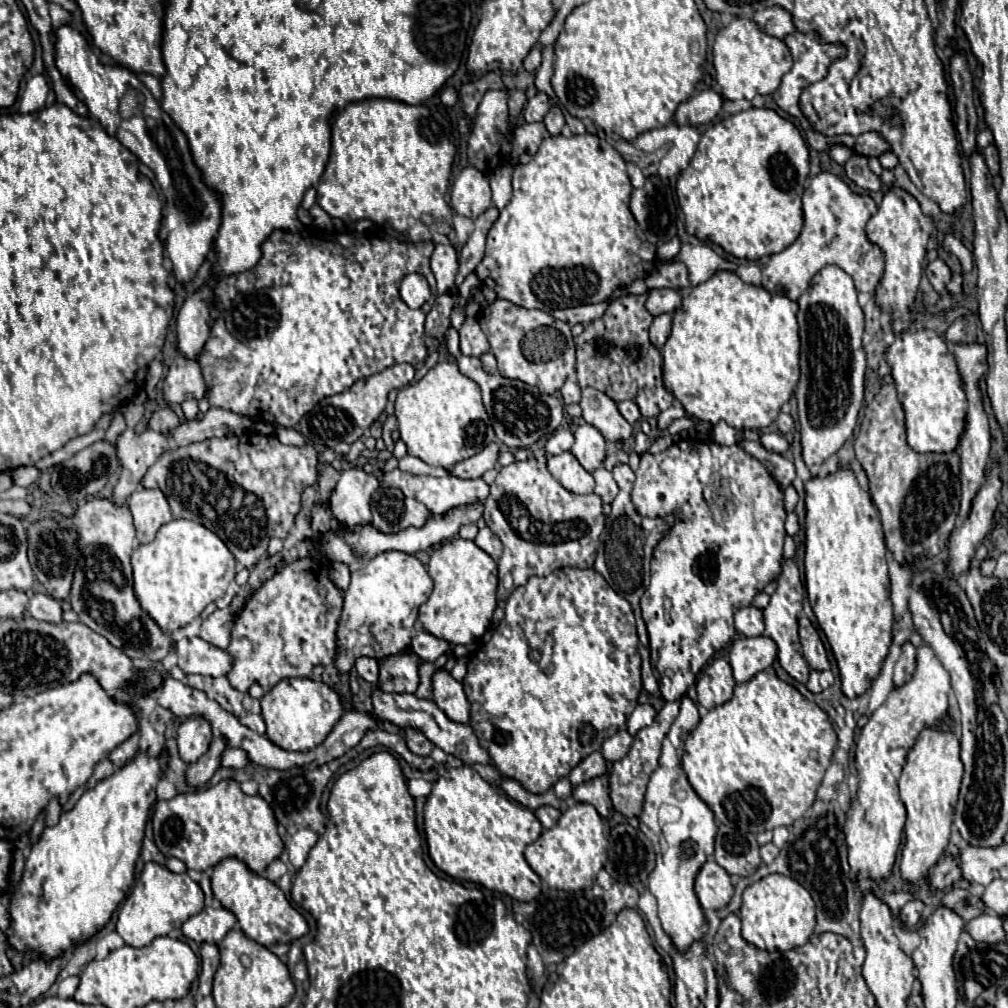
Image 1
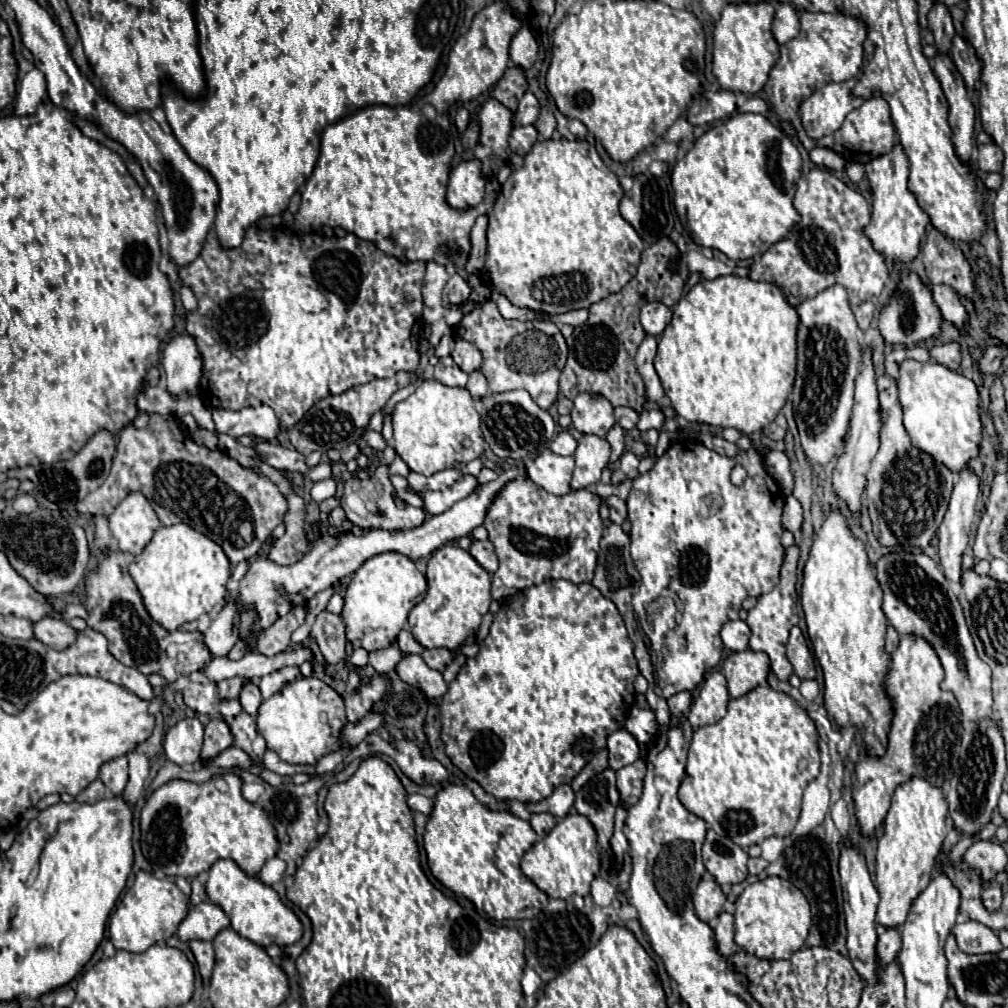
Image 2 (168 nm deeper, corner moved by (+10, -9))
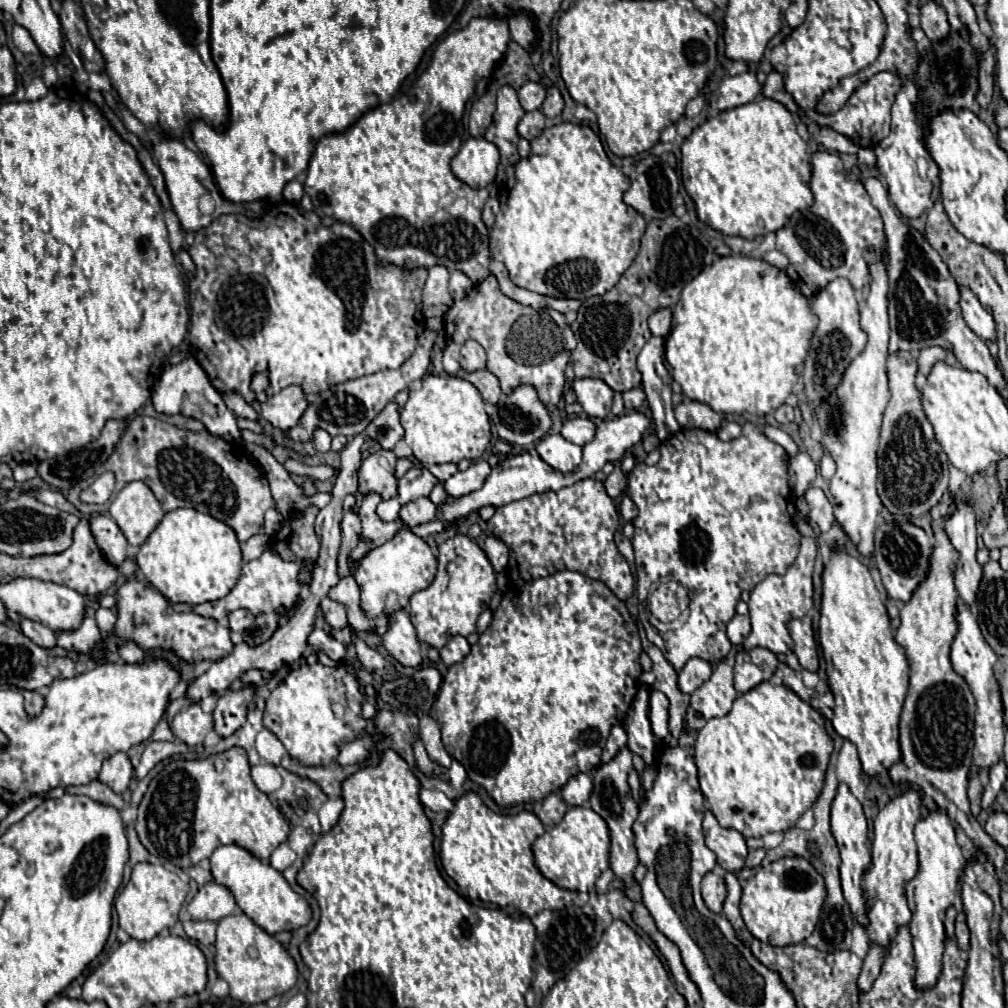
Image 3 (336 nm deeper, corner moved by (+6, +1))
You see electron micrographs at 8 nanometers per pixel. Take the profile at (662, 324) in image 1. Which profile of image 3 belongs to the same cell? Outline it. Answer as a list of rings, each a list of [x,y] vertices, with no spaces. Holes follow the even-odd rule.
[[[650,337],[646,345],[642,347],[638,355],[638,371],[642,373],[642,387],[646,391],[652,417],[656,423],[656,435],[660,441],[668,439],[676,431],[680,431],[680,425],[674,419],[672,411],[672,377],[664,365],[664,339],[662,337]]]

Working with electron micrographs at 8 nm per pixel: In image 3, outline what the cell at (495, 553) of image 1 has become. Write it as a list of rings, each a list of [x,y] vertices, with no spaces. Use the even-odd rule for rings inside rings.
[[[488,537],[488,539],[486,539],[486,545],[484,545],[484,551],[486,551],[486,555],[488,555],[494,571],[500,573],[500,571],[506,569],[506,565],[508,565],[508,555],[510,555],[510,553],[508,553],[508,547],[506,547],[500,539]]]

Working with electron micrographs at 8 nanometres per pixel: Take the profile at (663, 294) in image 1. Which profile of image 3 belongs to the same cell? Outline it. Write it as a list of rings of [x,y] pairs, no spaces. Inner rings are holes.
[[[660,309],[660,311],[656,311],[648,319],[648,323],[650,323],[652,335],[656,335],[656,337],[668,337],[670,327],[672,327],[672,311],[670,309]]]

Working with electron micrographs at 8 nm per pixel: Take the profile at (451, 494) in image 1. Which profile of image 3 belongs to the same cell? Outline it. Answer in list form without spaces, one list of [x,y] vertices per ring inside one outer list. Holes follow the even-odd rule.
[[[478,459],[466,471],[458,471],[456,475],[452,475],[444,483],[444,489],[450,497],[462,497],[472,491],[478,491],[488,475],[490,475],[490,465],[484,459]]]

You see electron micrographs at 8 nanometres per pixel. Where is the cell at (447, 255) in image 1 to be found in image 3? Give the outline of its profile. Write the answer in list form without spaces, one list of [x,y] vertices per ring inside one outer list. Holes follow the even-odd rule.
[[[436,265],[428,269],[428,279],[422,291],[424,301],[424,317],[444,317],[446,311],[452,307],[452,297],[448,293],[448,269]]]

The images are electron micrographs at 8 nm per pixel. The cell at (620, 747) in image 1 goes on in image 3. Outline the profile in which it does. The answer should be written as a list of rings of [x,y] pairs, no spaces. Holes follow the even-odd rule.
[[[642,687],[624,719],[624,727],[628,733],[628,747],[632,753],[640,755],[644,763],[650,767],[656,763],[656,737],[652,735],[652,727],[648,723],[648,695],[650,689]]]

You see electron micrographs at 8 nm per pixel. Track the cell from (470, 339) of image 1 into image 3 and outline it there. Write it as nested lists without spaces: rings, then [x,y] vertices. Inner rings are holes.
[[[466,341],[462,345],[462,357],[464,357],[464,363],[460,363],[460,367],[466,371],[466,373],[472,373],[472,371],[478,371],[478,369],[486,369],[486,353],[482,349],[480,343],[476,341]]]

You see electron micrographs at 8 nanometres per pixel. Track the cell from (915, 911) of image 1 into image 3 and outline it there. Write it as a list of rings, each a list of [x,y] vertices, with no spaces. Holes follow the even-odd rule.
[[[876,945],[870,947],[868,955],[864,957],[864,965],[862,965],[862,971],[860,971],[860,977],[858,977],[858,991],[864,993],[864,991],[870,991],[874,979],[878,977],[880,973],[880,967],[884,963],[884,951]]]

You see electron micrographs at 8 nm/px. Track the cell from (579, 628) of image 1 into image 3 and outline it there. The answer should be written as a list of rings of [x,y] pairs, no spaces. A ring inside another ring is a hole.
[[[562,571],[562,573],[548,575],[546,579],[524,583],[522,587],[504,593],[502,603],[494,611],[492,623],[480,635],[478,643],[472,645],[472,651],[460,663],[454,663],[448,667],[448,673],[442,681],[442,687],[434,703],[436,719],[442,729],[444,749],[448,751],[452,759],[464,765],[468,779],[482,785],[500,807],[542,801],[546,795],[558,793],[572,775],[592,773],[596,767],[600,767],[600,755],[602,755],[602,749],[612,725],[624,721],[624,715],[628,713],[632,699],[636,697],[638,677],[642,675],[640,653],[642,653],[642,645],[640,645],[636,623],[632,621],[626,605],[602,581],[594,581],[576,571]]]

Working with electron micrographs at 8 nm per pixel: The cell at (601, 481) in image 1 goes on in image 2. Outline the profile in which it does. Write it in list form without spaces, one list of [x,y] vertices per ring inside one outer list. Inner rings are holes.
[[[610,495],[610,497],[604,497],[604,501],[608,503],[608,509],[610,509],[610,519],[614,521],[614,523],[622,523],[624,521],[624,517],[626,517],[626,503],[622,501],[622,499],[618,499],[618,497],[614,497],[614,495]]]

